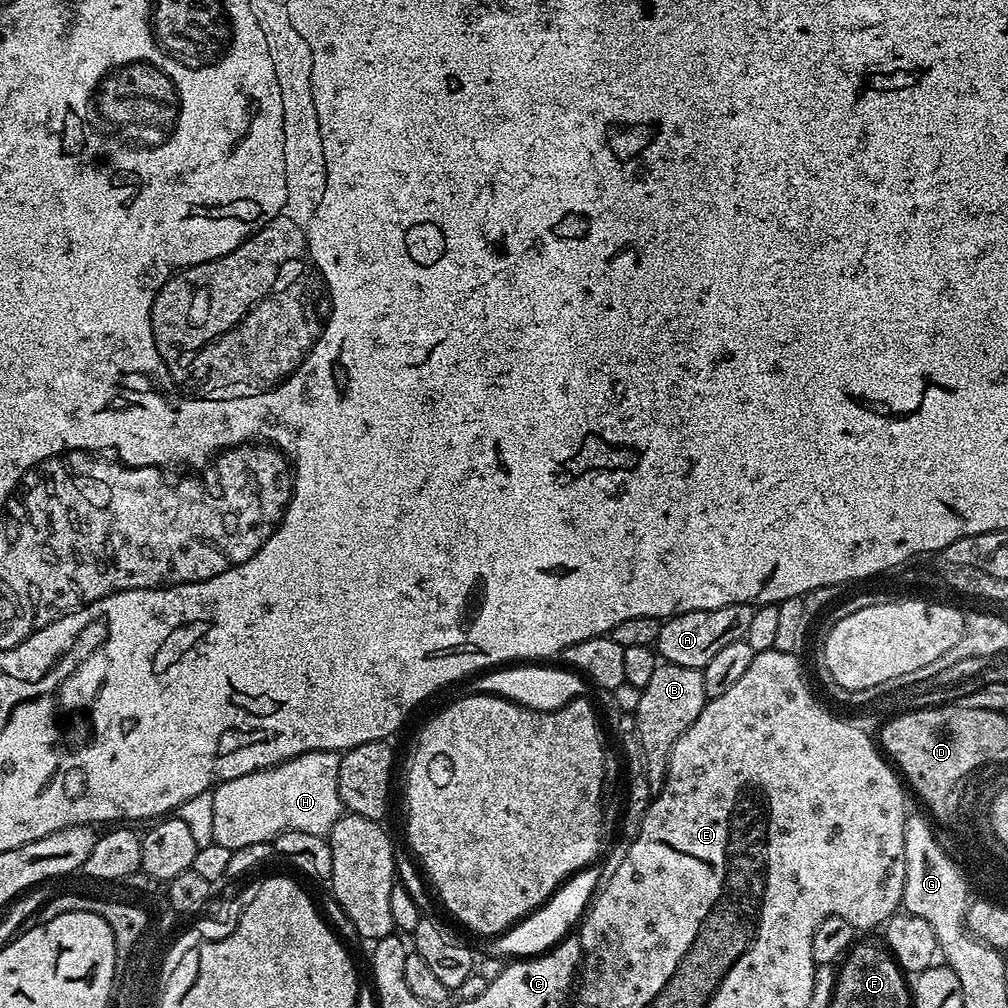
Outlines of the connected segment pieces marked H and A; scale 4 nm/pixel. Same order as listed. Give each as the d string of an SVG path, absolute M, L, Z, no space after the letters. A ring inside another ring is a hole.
M307 752L242 778L230 778L211 789L212 836L218 846L233 850L267 844L281 832L305 832L327 837L345 811L338 794L339 752Z
M731 604L714 610L694 610L679 612L676 616L667 617L660 625L660 633L654 648L659 659L674 666L690 666L701 670L730 642L744 639L746 630L750 630L750 618L754 608L751 604Z

